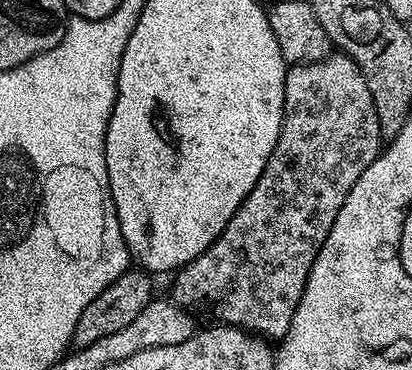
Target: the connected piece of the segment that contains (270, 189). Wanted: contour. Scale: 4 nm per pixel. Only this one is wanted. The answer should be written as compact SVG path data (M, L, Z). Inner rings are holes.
M340 51L330 52L328 57L321 61L306 61L297 63L286 72L285 75L285 110L281 120L281 134L267 159L267 167L263 167L263 175L255 183L255 187L247 195L247 199L235 211L235 215L227 223L227 227L215 239L215 243L203 255L199 255L191 263L176 270L173 281L172 300L182 307L194 307L193 305L210 305L218 322L234 325L237 329L244 329L257 336L266 339L283 339L291 327L291 319L295 315L295 307L299 307L299 299L303 295L303 287L307 287L307 275L317 258L317 252L321 250L321 244L327 239L331 227L335 223L335 215L339 215L339 207L347 199L351 187L355 187L355 179L367 171L369 164L383 152L383 138L380 133L379 115L375 111L375 103L372 102L371 93L367 82L360 73L359 67L350 57Z

